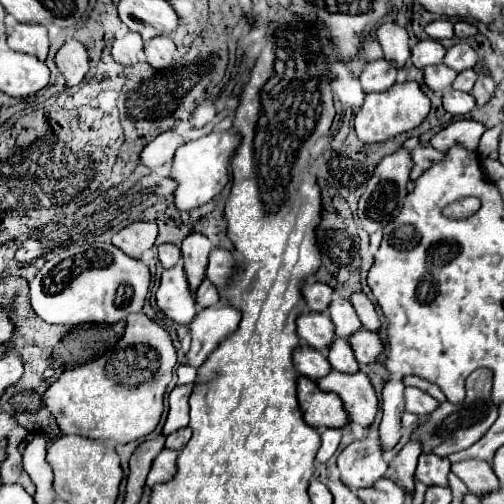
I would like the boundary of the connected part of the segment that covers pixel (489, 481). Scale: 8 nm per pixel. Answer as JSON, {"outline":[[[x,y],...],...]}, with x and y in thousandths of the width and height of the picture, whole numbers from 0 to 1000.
{"outline":[[[929,911],[929,915],[901,919],[897,923],[897,938],[905,938],[925,958],[933,978],[940,978],[948,986],[968,982],[968,978],[992,970],[988,946],[980,942],[972,919],[964,919],[964,915]]]}

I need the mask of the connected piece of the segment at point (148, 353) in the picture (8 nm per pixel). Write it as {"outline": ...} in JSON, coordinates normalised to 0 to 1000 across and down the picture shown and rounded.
{"outline":[[[278,617],[254,629],[246,669],[218,696],[210,696],[202,708],[171,724],[127,736],[87,780],[87,804],[111,831],[123,863],[159,863],[198,875],[222,871],[230,879],[258,879],[298,863],[317,839],[325,815],[325,780],[329,764],[341,752],[345,724],[349,724],[349,692],[341,685],[333,657]]]}

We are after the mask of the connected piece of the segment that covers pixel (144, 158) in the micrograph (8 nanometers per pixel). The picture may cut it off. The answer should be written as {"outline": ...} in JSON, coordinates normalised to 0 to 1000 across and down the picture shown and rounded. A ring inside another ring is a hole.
{"outline":[[[341,260],[317,264],[310,276],[302,276],[282,300],[278,300],[278,323],[290,331],[317,331],[337,323],[345,312],[341,304]]]}

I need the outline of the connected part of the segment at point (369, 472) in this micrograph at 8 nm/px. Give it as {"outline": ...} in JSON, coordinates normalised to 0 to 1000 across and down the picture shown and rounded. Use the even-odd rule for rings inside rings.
{"outline":[[[714,871],[694,879],[671,903],[671,935],[683,962],[694,962],[698,974],[714,966],[742,962],[762,946],[770,919],[750,871]]]}

